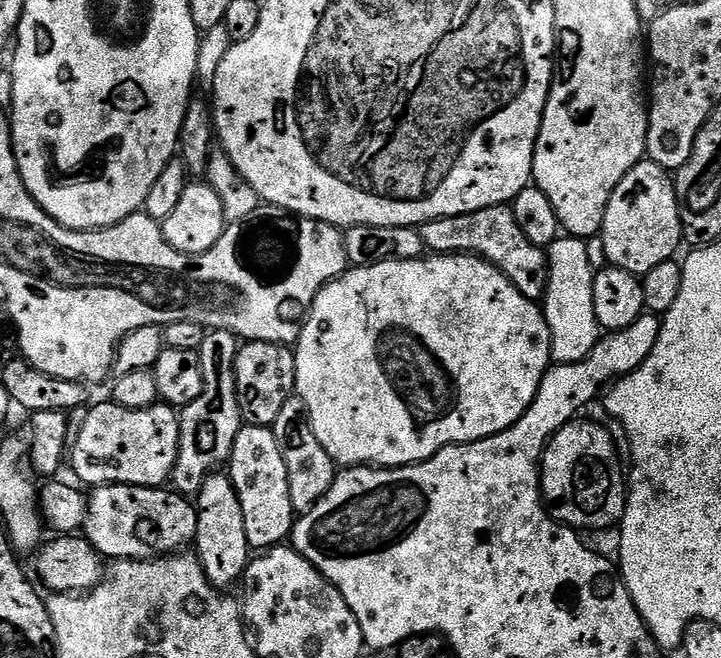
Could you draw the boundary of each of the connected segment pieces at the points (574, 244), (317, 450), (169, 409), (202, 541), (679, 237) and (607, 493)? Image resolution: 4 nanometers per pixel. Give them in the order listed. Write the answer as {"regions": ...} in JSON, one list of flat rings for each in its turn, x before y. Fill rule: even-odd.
{"regions":[[[564,234,546,249,548,285,544,291,542,307,546,322,550,326,552,358,557,364,585,360,602,335,600,323,594,314,596,272,590,267,590,258,586,258,587,245,587,239]],[[292,395,286,406,282,406,271,430,278,442,278,450,282,450,282,462,286,462,286,478,290,478,290,502,297,514,309,512,336,481,338,465,330,454,326,454,326,450,322,450,322,442,314,438,308,411,299,396]],[[105,402,93,403,88,408,88,417,76,440,70,444,70,464,76,471,75,479,81,485,99,486,102,484,133,484,158,488,169,483,178,456,180,441,180,417,171,404,157,402,144,410,126,410,122,406]],[[217,470,208,476,196,493,194,503,198,518,194,555,209,582,218,589,228,590,247,570,250,549,246,538,246,525,242,522,242,506,238,503,238,496,227,471]],[[647,158,635,164,618,182,606,206,604,227,599,235,604,244,608,264,630,274,643,277,662,262,677,255,684,240,684,227,680,221,680,207,676,186,669,169,658,166]],[[574,418,566,426,562,426,550,439,544,448,544,456,540,466,540,494,549,514,561,524,570,528,608,528,619,525,624,516,626,499,626,472,620,469,620,456,616,453,616,444,612,436,600,424,591,424,584,418]]]}

